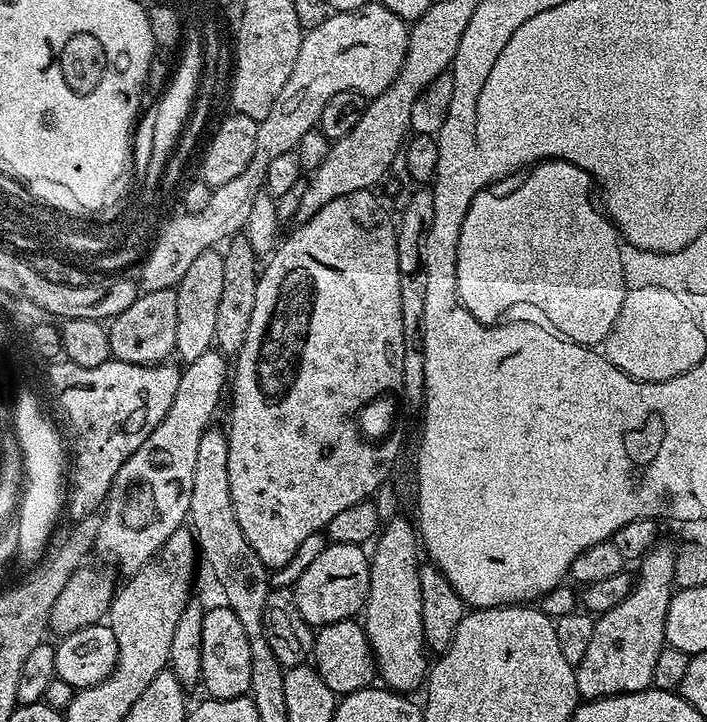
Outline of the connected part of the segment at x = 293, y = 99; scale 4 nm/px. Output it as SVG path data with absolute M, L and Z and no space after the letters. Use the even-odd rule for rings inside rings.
M366 2L361 8L355 8L349 12L333 11L326 18L326 22L322 22L322 26L314 26L305 31L304 41L298 50L298 62L294 62L290 79L286 81L286 86L282 86L282 94L278 94L270 114L266 114L266 118L258 123L258 139L254 142L254 158L250 158L250 166L246 166L246 170L242 170L238 178L226 182L226 186L216 188L218 204L212 204L212 240L214 242L210 242L210 250L245 231L247 218L250 210L253 209L254 198L265 191L264 179L270 162L274 162L274 158L280 157L281 154L296 151L298 142L302 142L302 137L319 125L322 110L326 110L326 102L330 102L334 94L357 92L366 98L371 98L382 94L382 90L386 90L395 82L396 75L402 70L402 62L406 58L409 31L409 25L405 20L398 18L394 10L386 10L382 2L376 2L376 4Z

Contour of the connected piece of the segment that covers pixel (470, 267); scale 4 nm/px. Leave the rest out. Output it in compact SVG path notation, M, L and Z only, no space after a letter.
M541 160L539 164L531 165L520 178L520 185L509 192L481 191L470 202L458 238L456 269L460 304L470 310L478 322L491 325L503 317L500 316L503 312L519 304L529 304L545 316L543 319L555 331L575 344L603 345L622 309L626 285L621 283L621 252L588 248L588 240L596 244L596 236L588 236L588 228L592 228L592 232L596 232L596 228L608 232L612 225L609 219L605 224L588 220L588 208L598 207L592 197L594 181L586 170L565 160Z

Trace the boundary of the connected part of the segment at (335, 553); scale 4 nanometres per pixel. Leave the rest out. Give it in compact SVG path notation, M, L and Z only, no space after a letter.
M329 543L328 548L306 566L302 578L298 578L294 586L298 610L313 629L325 628L339 620L351 620L368 603L370 556L364 551L359 544Z

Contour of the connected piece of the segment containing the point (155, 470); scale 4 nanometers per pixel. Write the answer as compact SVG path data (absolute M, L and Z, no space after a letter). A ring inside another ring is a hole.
M210 350L194 358L194 362L184 364L178 391L174 394L174 402L170 402L170 410L166 410L166 418L162 418L162 422L154 426L154 434L150 434L148 442L138 446L138 450L134 450L134 454L130 454L130 458L122 462L122 470L118 470L108 491L108 499L104 502L94 549L97 557L105 556L109 565L117 564L120 567L121 577L133 576L142 566L146 566L146 562L160 551L166 538L170 538L174 530L185 527L190 510L190 489L194 487L194 462L198 455L198 441L213 423L212 415L220 404L220 395L223 392L225 395L229 378L229 361L219 350Z

